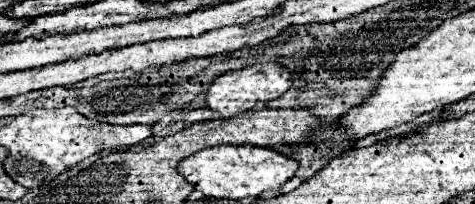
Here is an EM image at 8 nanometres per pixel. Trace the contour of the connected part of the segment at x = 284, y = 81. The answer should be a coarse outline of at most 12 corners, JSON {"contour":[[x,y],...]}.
{"contour":[[273,62],[221,74],[207,106],[221,118],[263,108],[291,88]]}

